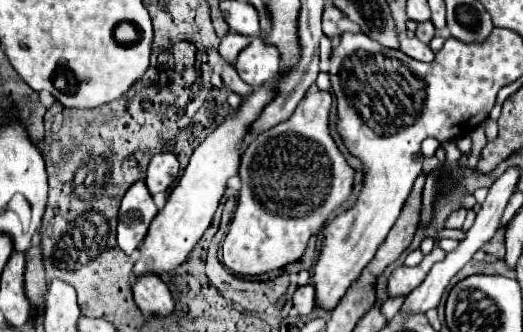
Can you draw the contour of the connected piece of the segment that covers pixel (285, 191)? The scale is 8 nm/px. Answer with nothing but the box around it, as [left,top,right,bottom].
[221,84,355,276]

